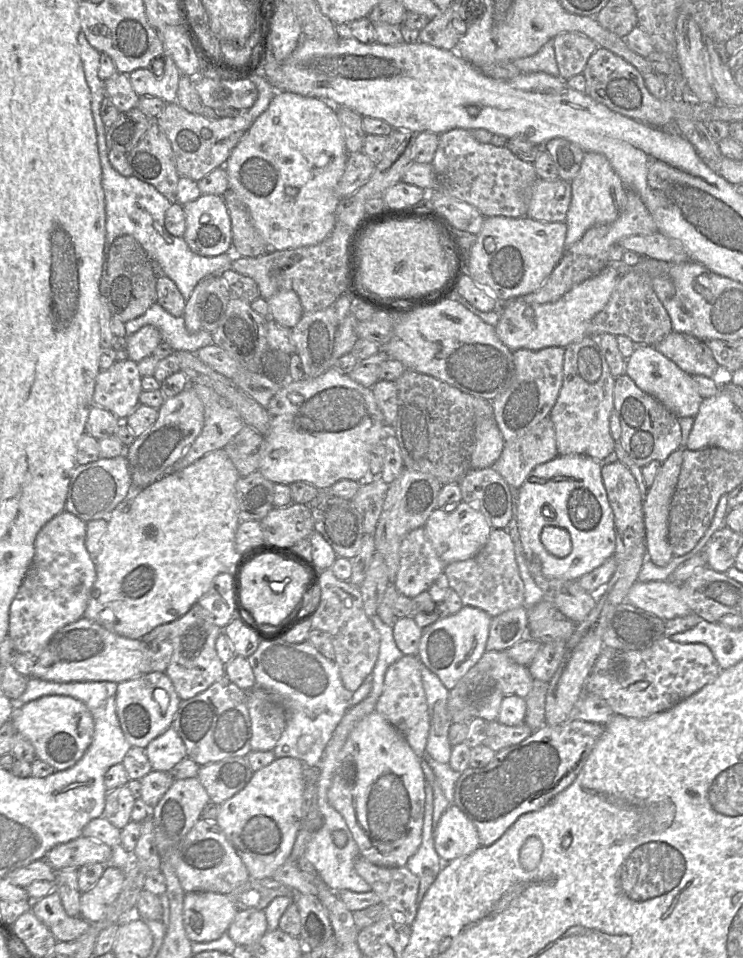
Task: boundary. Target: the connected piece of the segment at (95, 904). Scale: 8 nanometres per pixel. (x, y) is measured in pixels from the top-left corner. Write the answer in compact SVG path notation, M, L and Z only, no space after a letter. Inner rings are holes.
M106 865L105 871L96 885L81 893L80 917L97 922L106 917L108 907L118 898L125 880L123 870Z

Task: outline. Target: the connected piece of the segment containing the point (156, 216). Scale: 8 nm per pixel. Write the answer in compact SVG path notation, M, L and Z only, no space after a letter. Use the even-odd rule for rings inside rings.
M82 31L78 35L78 44L85 78L91 91L91 108L96 126L98 151L102 168L102 187L105 194L106 242L99 282L100 294L105 297L110 247L116 238L129 234L140 242L157 269L175 282L183 298L188 301L200 280L205 277L219 276L223 271L231 269L235 255L232 251L218 256L195 254L183 237L173 236L165 227L166 211L172 203L153 185L138 179L134 175L125 177L113 168L109 161L109 150L106 144L107 128L101 118L101 105L106 96L104 81L98 76L101 53L90 45Z

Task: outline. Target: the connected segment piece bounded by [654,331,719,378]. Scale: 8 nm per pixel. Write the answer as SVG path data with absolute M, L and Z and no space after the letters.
M672 331L654 347L691 376L712 378L719 367L706 343L690 334Z

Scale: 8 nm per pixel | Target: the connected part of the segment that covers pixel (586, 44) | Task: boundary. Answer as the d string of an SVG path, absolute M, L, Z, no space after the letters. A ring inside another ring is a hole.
M574 32L560 33L553 42L559 78L563 80L582 74L588 59L598 48L593 40Z

